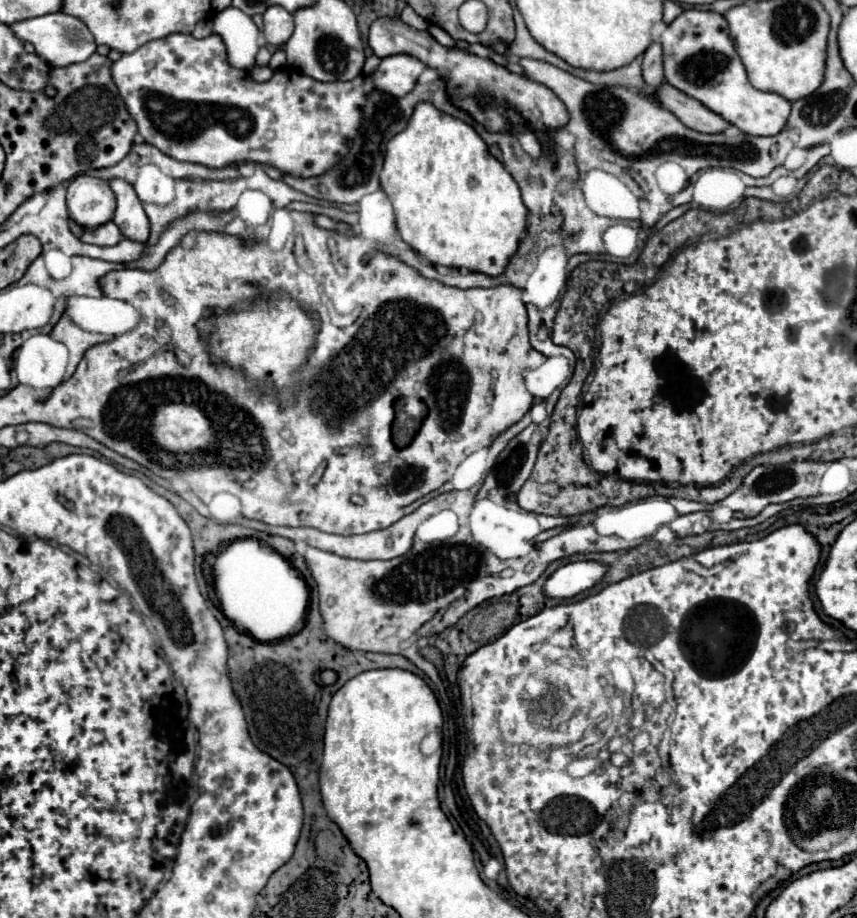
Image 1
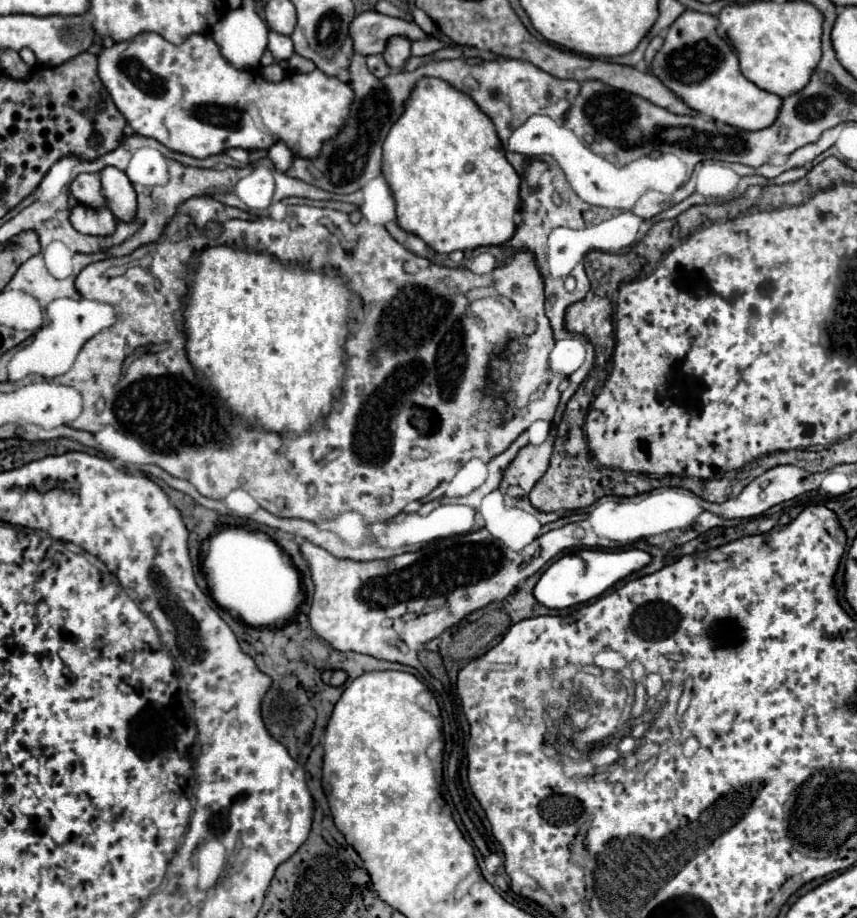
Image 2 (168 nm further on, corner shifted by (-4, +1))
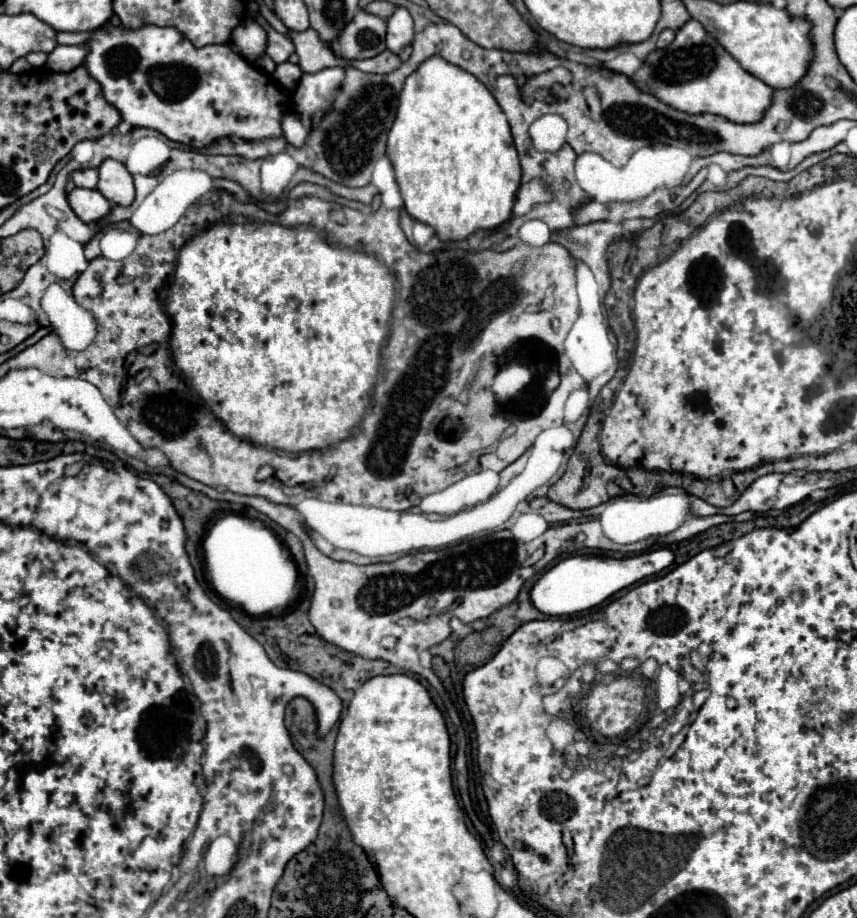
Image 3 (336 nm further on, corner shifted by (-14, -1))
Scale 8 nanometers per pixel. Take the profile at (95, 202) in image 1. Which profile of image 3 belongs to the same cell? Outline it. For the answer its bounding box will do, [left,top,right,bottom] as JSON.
[72,169,98,189]

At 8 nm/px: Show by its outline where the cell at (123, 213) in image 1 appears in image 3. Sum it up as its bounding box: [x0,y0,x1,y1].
[98,159,136,207]

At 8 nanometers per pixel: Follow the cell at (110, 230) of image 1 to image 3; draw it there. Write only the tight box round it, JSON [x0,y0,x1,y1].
[68,187,112,223]

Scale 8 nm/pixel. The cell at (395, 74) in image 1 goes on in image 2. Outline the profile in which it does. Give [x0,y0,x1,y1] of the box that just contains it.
[384,35,410,69]

